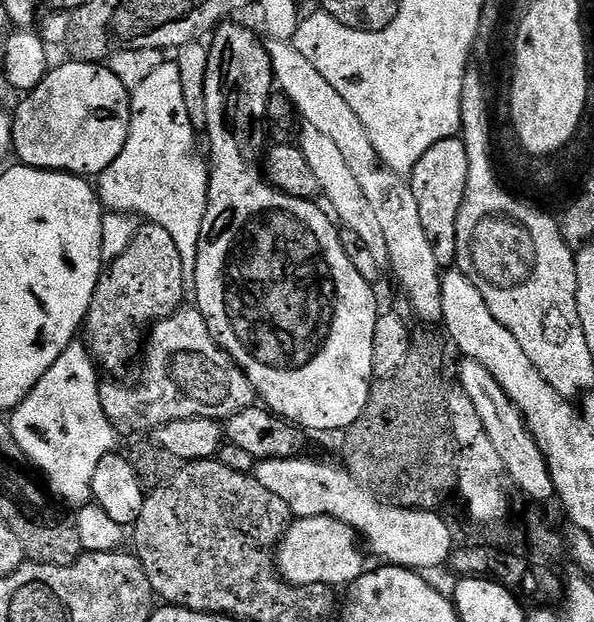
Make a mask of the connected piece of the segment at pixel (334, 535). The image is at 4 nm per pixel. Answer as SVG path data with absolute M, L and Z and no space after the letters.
M335 517L294 518L286 529L281 542L277 544L275 562L282 579L297 587L323 583L334 589L352 585L367 570L365 559L361 556L359 536L343 521Z

